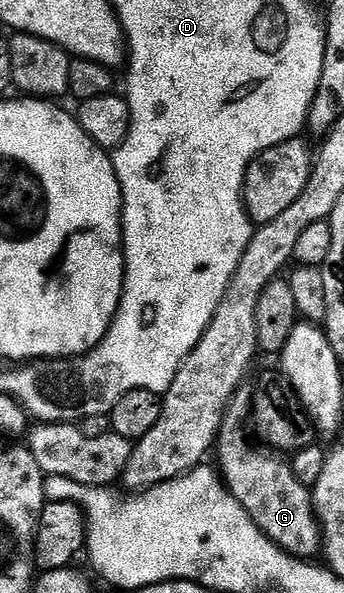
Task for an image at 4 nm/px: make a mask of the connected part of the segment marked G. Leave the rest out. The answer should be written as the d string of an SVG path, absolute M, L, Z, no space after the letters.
M241 389L228 402L214 448L215 466L225 487L262 529L264 536L298 559L311 560L322 551L320 525L312 509L312 493L294 477L291 462L271 449L248 440L252 417L251 390Z

